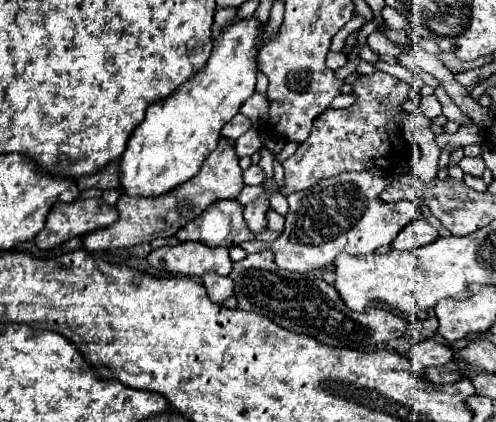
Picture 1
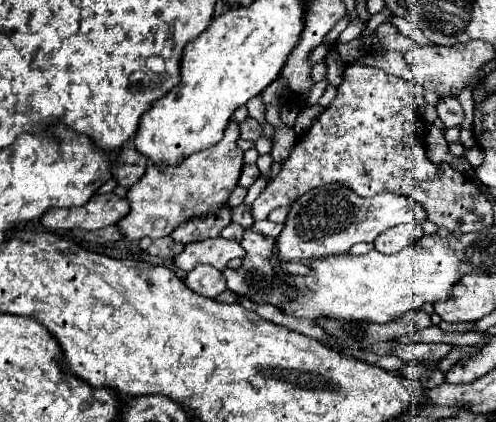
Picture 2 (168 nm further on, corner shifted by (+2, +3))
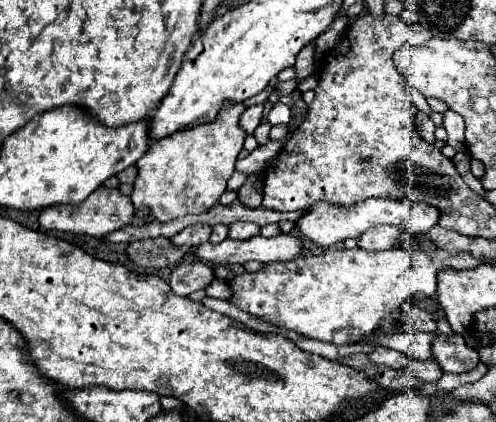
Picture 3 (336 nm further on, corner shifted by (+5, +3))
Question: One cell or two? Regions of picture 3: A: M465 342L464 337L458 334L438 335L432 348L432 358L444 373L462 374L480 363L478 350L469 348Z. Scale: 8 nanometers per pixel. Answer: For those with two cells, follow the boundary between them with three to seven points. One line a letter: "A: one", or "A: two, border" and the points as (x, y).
A: one

